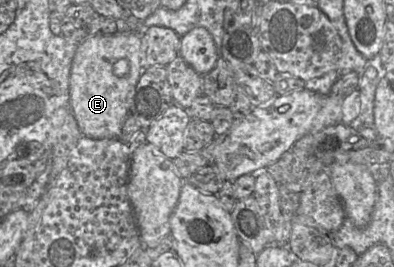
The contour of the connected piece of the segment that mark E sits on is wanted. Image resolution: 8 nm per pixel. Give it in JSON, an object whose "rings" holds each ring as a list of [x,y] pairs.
{"rings":[[[137,27],[137,30],[120,30],[113,35],[98,33],[77,45],[70,69],[69,108],[82,135],[94,139],[119,137],[122,125],[130,114],[133,91],[143,71],[141,32]]]}

